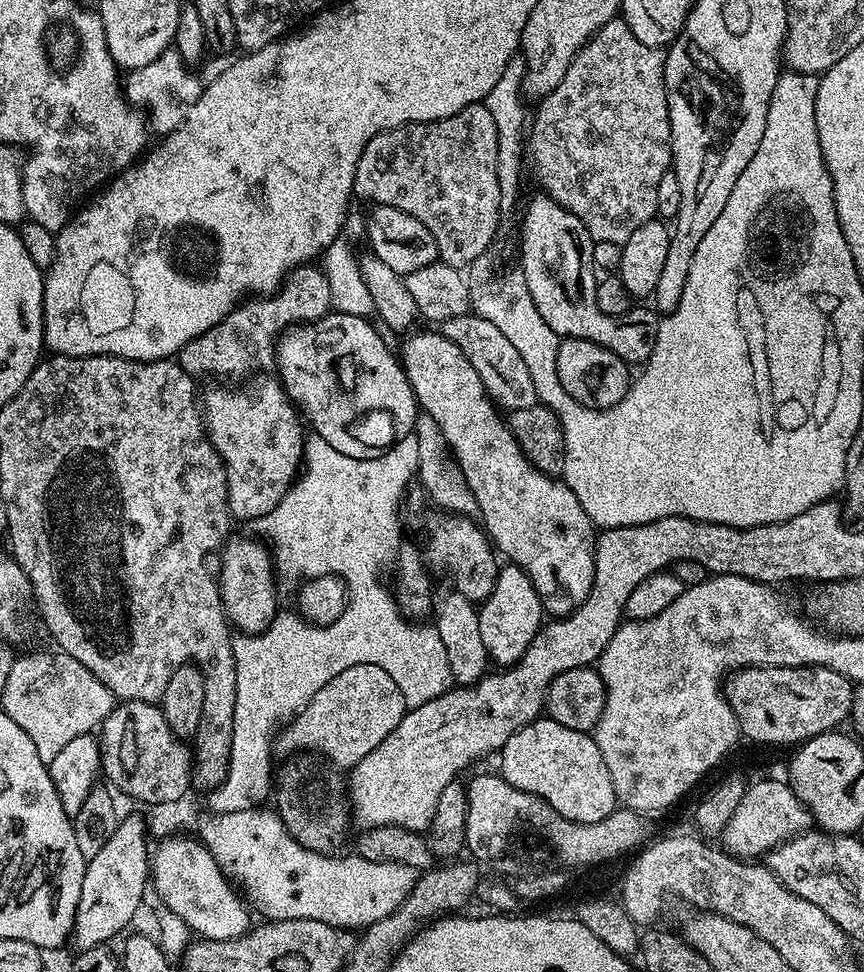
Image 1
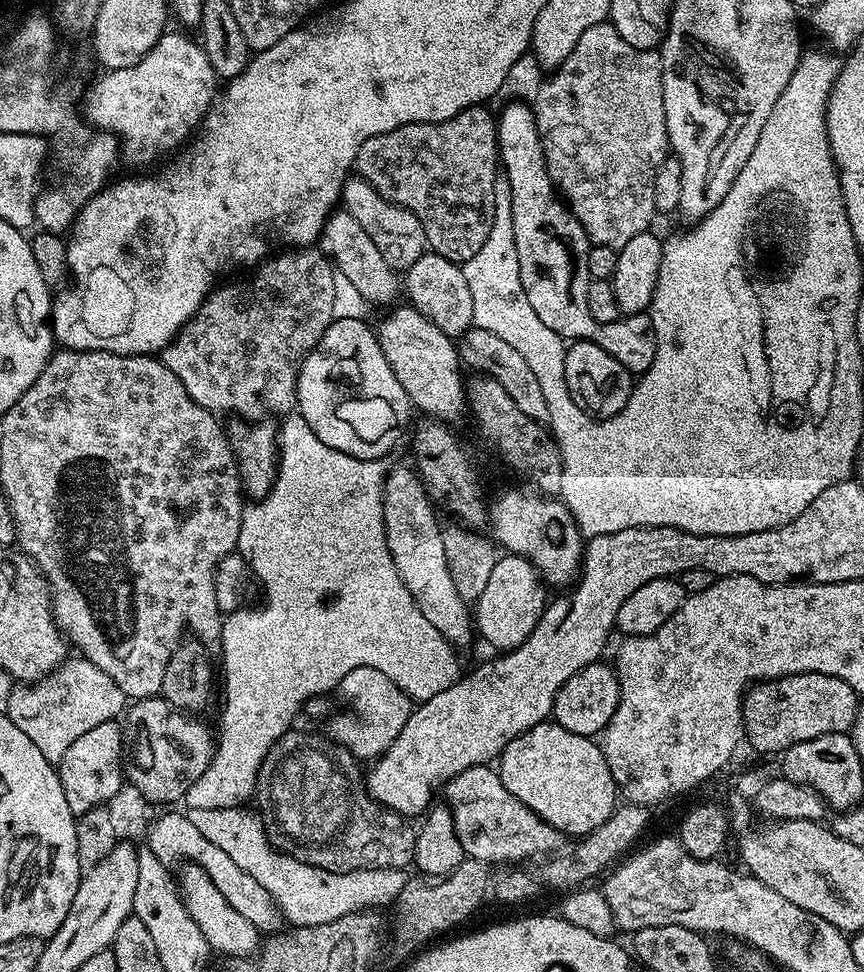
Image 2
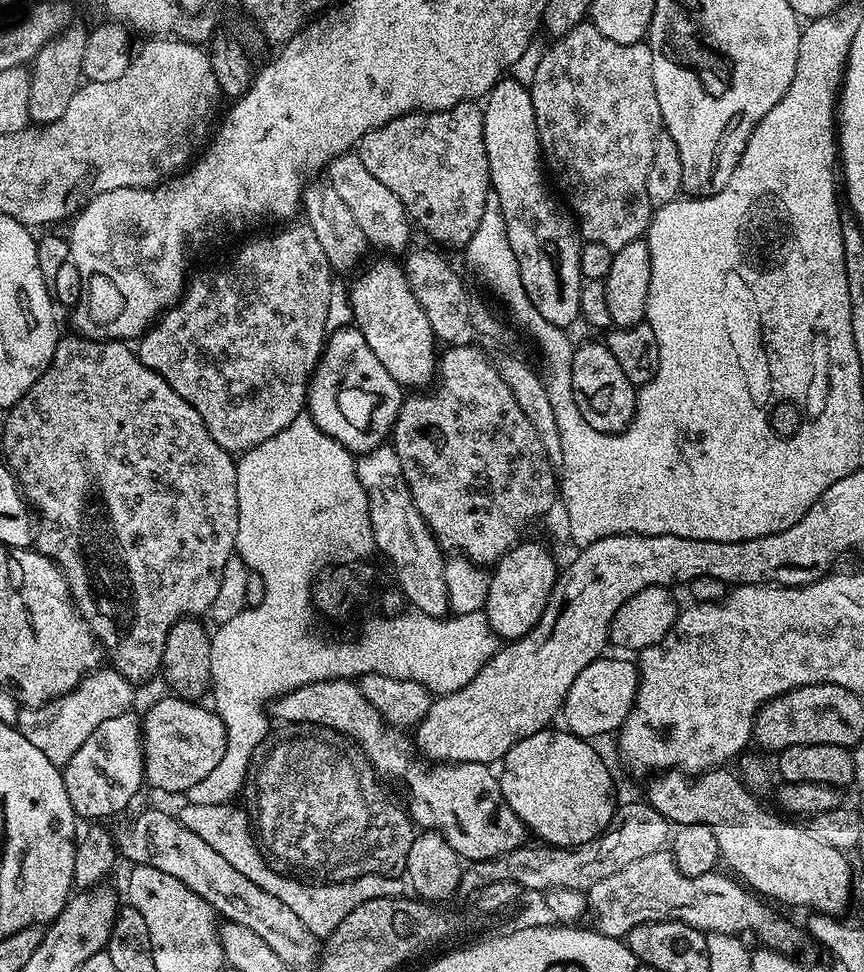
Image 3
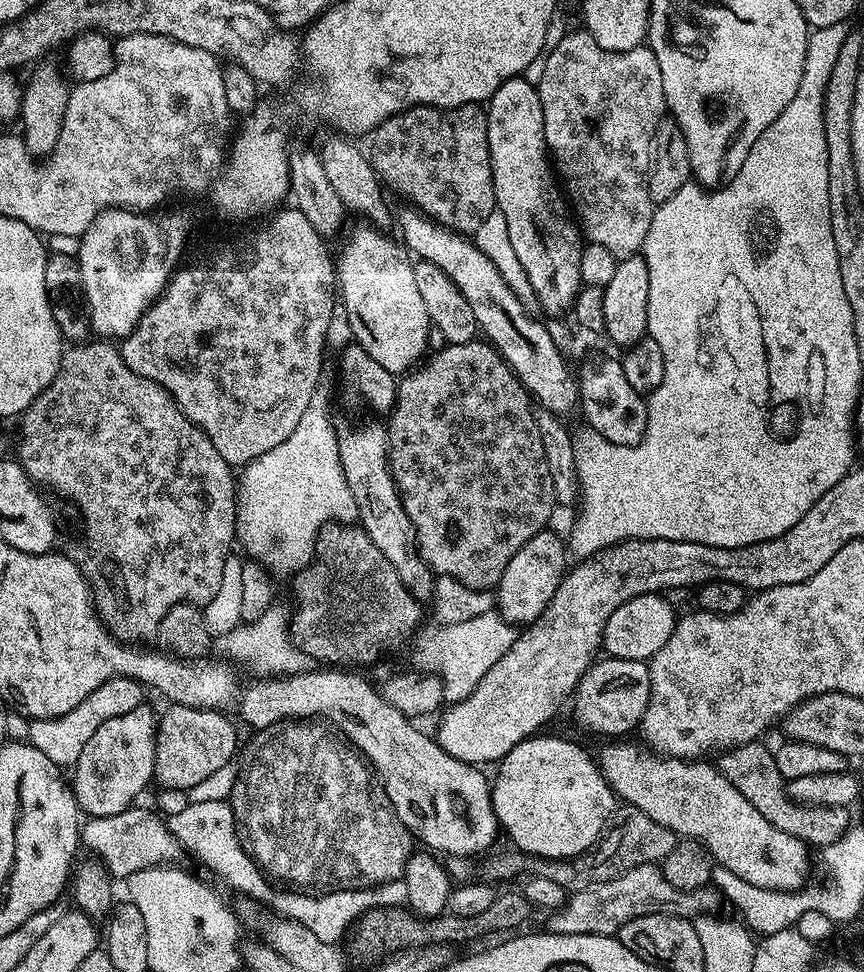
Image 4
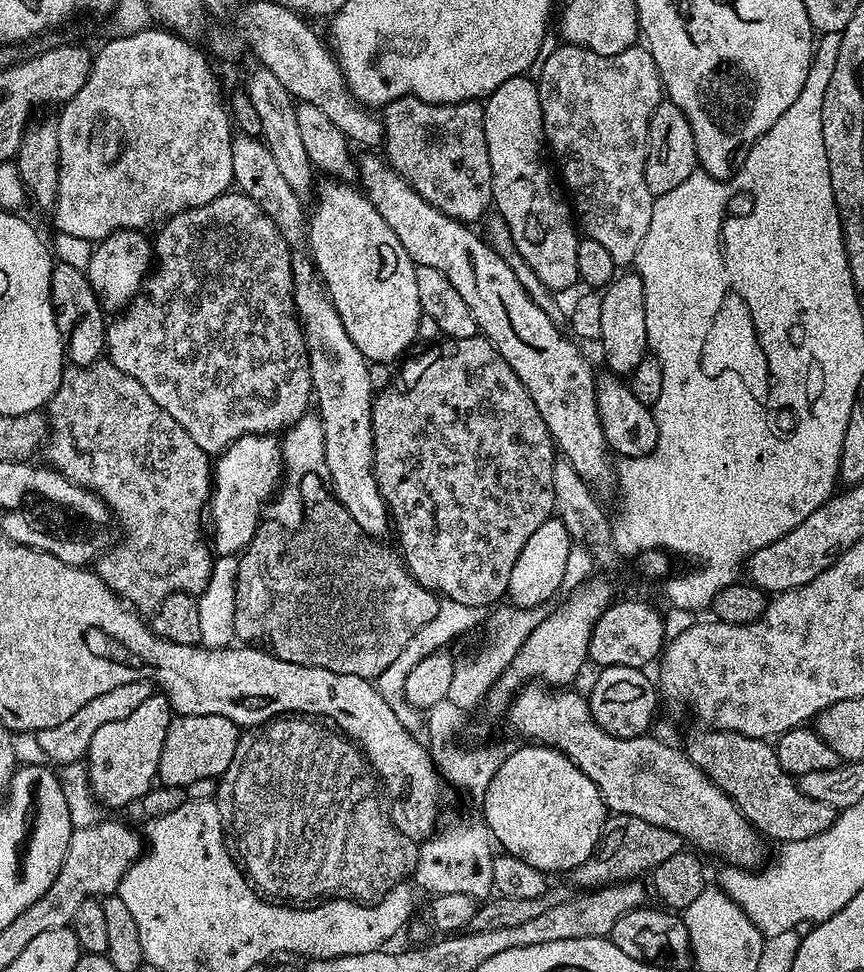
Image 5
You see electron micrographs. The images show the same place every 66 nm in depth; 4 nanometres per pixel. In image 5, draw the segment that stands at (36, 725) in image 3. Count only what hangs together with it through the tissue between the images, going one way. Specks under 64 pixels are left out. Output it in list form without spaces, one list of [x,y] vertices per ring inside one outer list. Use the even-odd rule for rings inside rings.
[[[139,680],[126,682],[126,686],[117,686],[114,690],[100,695],[99,698],[86,702],[86,706],[82,706],[78,714],[66,718],[66,722],[58,722],[58,726],[50,726],[36,733],[36,741],[38,746],[42,746],[44,760],[56,766],[81,763],[87,757],[90,738],[94,738],[99,728],[106,726],[106,722],[118,722],[118,718],[127,718],[129,714],[134,714],[134,710],[138,710],[138,706],[142,706],[142,702],[146,702],[146,698],[150,698],[153,694],[152,681]]]

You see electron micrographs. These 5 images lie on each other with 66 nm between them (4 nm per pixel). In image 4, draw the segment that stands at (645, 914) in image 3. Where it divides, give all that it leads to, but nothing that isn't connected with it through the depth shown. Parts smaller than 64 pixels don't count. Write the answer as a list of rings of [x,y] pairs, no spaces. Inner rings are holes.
[[[655,864],[634,866],[610,882],[590,886],[590,890],[573,892],[567,897],[561,908],[549,911],[547,931],[554,934],[590,934],[591,936],[616,936],[630,918],[642,918],[642,914],[674,914],[695,918],[701,914],[711,913],[719,904],[721,897],[716,888],[709,886],[693,892],[683,892],[670,882],[666,882],[663,867]]]

